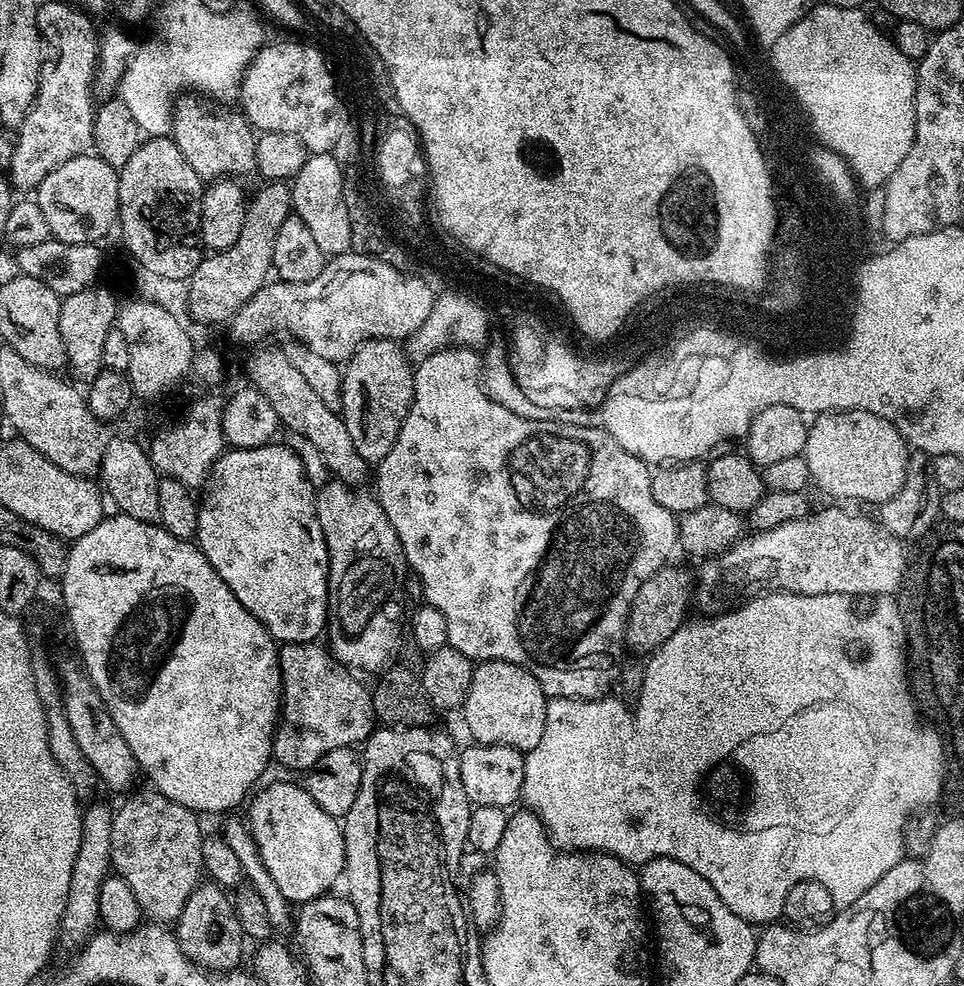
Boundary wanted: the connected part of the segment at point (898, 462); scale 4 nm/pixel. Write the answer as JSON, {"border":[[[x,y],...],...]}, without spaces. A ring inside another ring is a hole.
{"border":[[[850,409],[845,412],[825,412],[817,415],[802,442],[802,455],[808,464],[814,484],[825,488],[832,496],[845,496],[848,500],[865,500],[868,504],[879,506],[884,501],[894,498],[902,490],[902,482],[908,473],[910,445],[904,435],[886,418],[870,414],[862,409]]]}

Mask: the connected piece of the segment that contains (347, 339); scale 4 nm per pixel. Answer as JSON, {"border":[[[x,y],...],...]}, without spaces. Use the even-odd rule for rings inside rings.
{"border":[[[350,250],[340,256],[331,257],[325,263],[322,274],[314,278],[314,282],[275,283],[266,283],[236,312],[230,321],[233,334],[240,336],[241,342],[248,344],[247,346],[256,346],[267,341],[264,339],[278,330],[289,332],[286,334],[291,339],[304,343],[320,357],[335,362],[349,360],[367,340],[407,341],[408,337],[414,334],[414,330],[418,330],[418,326],[426,322],[436,300],[431,288],[418,275],[399,272],[392,264],[387,264],[367,252],[359,252],[356,255]]]}

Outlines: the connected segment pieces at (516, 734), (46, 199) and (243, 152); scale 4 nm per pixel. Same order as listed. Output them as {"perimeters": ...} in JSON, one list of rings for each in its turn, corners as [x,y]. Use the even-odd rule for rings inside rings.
{"perimeters":[[[[481,660],[473,667],[470,690],[462,705],[464,720],[468,723],[468,732],[475,743],[480,746],[506,746],[515,748],[517,752],[528,753],[538,746],[542,739],[542,730],[546,730],[546,706],[549,697],[545,696],[538,678],[530,674],[522,666],[505,660]]],[[[85,154],[78,158],[70,158],[70,162],[62,162],[34,189],[34,199],[46,218],[46,223],[51,232],[51,239],[61,240],[63,244],[96,244],[107,234],[113,231],[120,215],[120,203],[118,202],[118,182],[120,174],[95,154]]],[[[194,94],[181,95],[175,101],[172,109],[171,140],[176,143],[178,150],[182,150],[186,162],[190,162],[194,169],[194,174],[198,174],[205,182],[253,175],[256,172],[257,133],[252,125],[239,111],[227,112],[224,106],[207,102],[212,103]]]]}

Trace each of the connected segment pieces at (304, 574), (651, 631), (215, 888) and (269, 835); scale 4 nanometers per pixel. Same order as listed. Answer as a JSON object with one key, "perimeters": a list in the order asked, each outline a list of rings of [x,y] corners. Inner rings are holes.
{"perimeters":[[[[283,443],[257,448],[229,447],[219,456],[198,500],[198,530],[194,540],[201,554],[230,586],[234,598],[266,626],[280,644],[310,644],[328,623],[328,547],[316,517],[316,497],[303,463]]],[[[669,562],[658,569],[651,578],[642,582],[638,594],[634,598],[632,608],[628,611],[628,626],[626,629],[627,647],[636,652],[651,654],[659,648],[666,638],[670,638],[685,623],[684,615],[688,612],[688,602],[692,596],[690,584],[692,580],[684,568],[675,568],[675,563]]],[[[201,882],[190,894],[186,906],[182,906],[174,931],[182,950],[195,964],[209,970],[220,970],[231,965],[228,963],[232,960],[232,939],[236,936],[236,927],[236,906],[229,893],[215,882]]],[[[280,780],[277,784],[266,784],[251,797],[246,823],[263,865],[270,870],[270,878],[274,878],[278,890],[282,890],[289,902],[299,906],[335,889],[332,887],[336,879],[343,877],[344,829],[337,817],[326,814],[310,798],[303,783]]]]}

